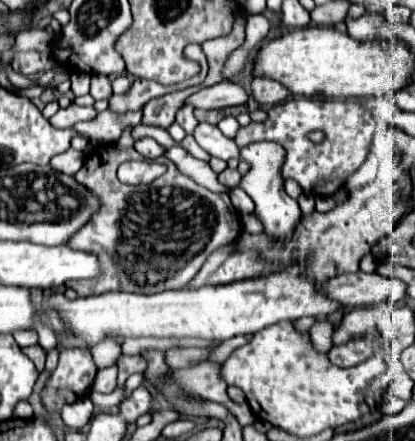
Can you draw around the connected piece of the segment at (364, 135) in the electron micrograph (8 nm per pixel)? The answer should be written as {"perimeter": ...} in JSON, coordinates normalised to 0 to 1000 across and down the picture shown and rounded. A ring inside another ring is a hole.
{"perimeter":[[[713,222],[684,236],[665,236],[651,254],[646,254],[646,272],[631,281],[602,277],[593,290],[578,290],[564,322],[569,331],[586,336],[595,327],[636,317],[655,317],[670,322],[689,336],[689,367],[680,376],[680,399],[684,404],[708,404],[728,431],[737,440],[761,440],[761,444],[800,444],[814,426],[829,422],[829,413],[839,408],[843,395],[853,395],[872,367],[882,363],[887,345],[892,345],[892,327],[896,327],[896,286],[901,286],[901,268],[892,259],[892,249],[882,240],[872,240],[867,231],[853,227],[747,227],[747,222]],[[757,295],[776,295],[781,299],[781,317],[771,327],[747,322],[742,304]]]}

